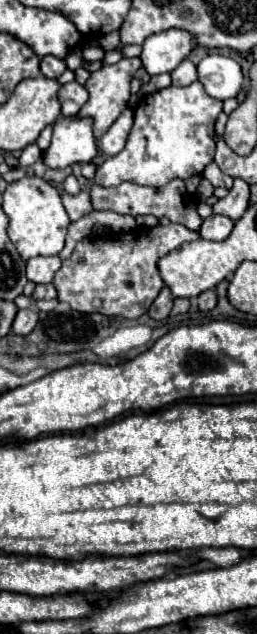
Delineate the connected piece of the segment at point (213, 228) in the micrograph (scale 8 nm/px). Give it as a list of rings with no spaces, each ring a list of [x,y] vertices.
[[[210,215],[208,219],[204,219],[200,227],[200,235],[202,239],[210,239],[210,241],[224,241],[230,235],[232,227],[234,227],[232,219],[224,215]]]

